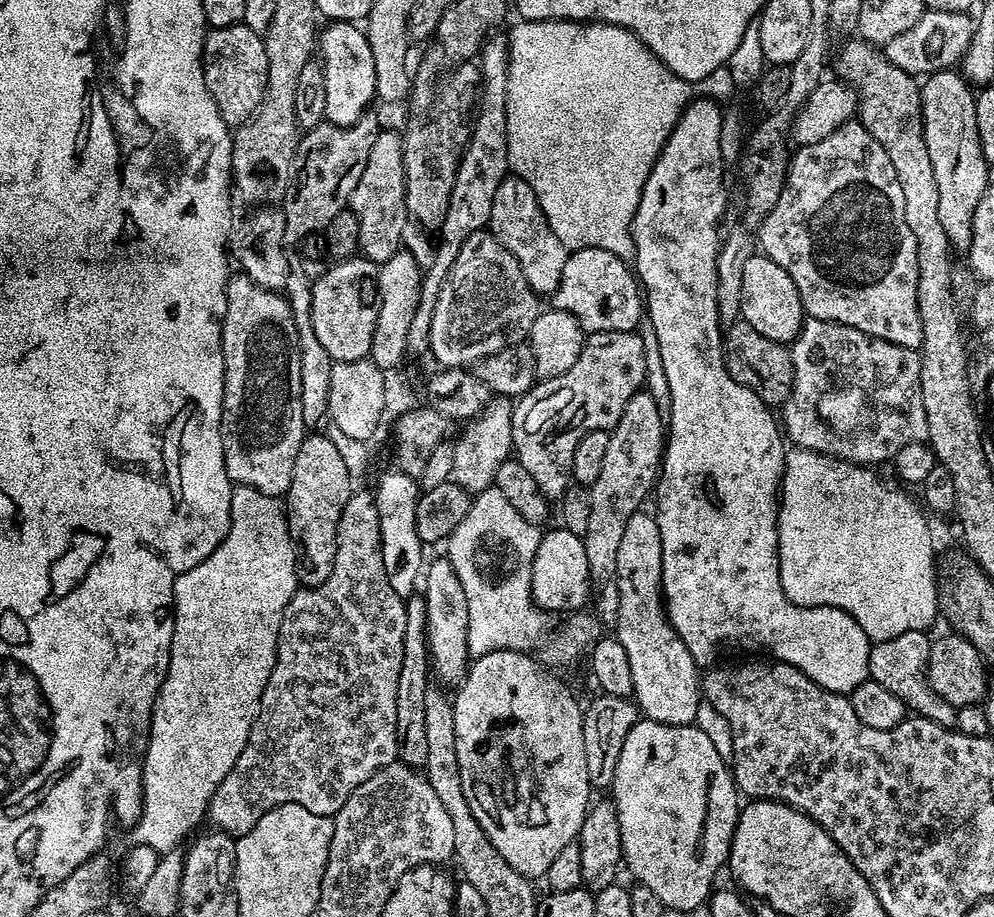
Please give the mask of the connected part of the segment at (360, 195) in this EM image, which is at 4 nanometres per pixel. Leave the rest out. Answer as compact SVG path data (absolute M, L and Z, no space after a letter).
M381 129L374 141L374 147L370 149L370 158L366 158L366 170L362 170L362 178L358 178L358 186L348 199L348 208L356 216L358 226L359 251L363 259L372 260L376 265L385 264L396 252L401 251L404 242L404 230L408 227L408 211L404 205L406 198L406 166L404 165L404 142L401 135Z

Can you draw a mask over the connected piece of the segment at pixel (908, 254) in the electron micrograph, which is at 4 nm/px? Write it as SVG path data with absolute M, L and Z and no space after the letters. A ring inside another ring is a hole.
M849 122L836 128L830 138L822 138L822 142L814 142L797 147L791 153L788 161L788 173L782 186L782 194L778 194L778 202L767 212L759 223L760 236L758 232L758 248L763 255L768 256L790 278L794 278L794 286L798 286L800 301L805 313L814 320L829 320L846 326L854 326L854 330L862 330L868 336L882 338L891 344L897 344L903 348L919 349L924 342L922 334L922 318L918 310L918 242L914 238L914 230L910 230L906 222L906 198L902 198L902 182L898 182L898 174L886 155L886 150L865 130L864 125L859 122Z

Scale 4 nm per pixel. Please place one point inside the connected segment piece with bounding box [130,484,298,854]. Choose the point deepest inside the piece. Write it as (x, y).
(227, 610)

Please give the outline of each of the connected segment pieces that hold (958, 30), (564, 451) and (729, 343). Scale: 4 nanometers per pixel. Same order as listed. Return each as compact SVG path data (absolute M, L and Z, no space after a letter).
M925 10L922 18L910 26L910 30L898 34L898 38L890 38L890 42L883 45L882 51L891 64L898 66L898 70L913 78L924 78L933 72L955 69L963 61L975 30L976 25L969 13Z
M606 330L590 332L585 335L582 354L578 354L578 362L566 370L566 374L558 374L558 378L540 380L532 388L519 397L512 406L512 451L514 459L526 466L527 472L534 477L538 490L549 498L560 498L569 485L573 483L572 463L574 462L574 446L578 446L582 434L590 434L590 430L611 430L618 418L626 410L626 402L635 392L645 387L646 350L639 331Z
M742 318L727 325L724 337L724 362L728 373L746 390L754 390L758 398L769 406L782 406L792 393L792 353L787 347L754 330Z

